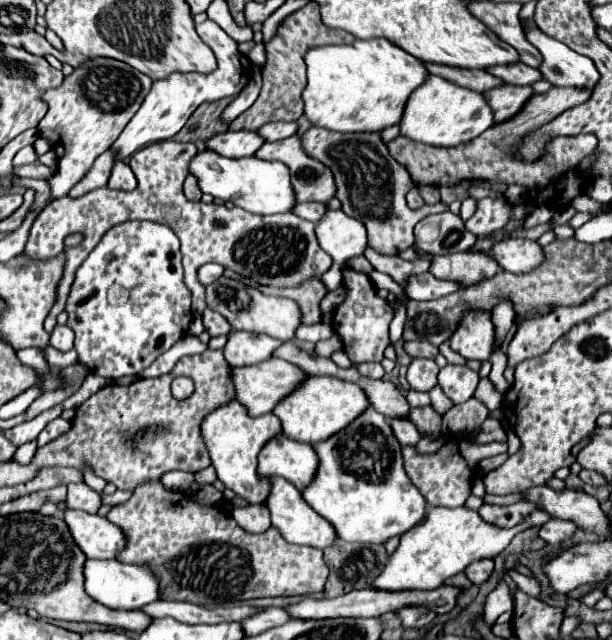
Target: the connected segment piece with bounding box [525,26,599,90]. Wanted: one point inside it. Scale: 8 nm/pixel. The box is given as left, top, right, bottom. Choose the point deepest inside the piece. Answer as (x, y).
(561, 66)

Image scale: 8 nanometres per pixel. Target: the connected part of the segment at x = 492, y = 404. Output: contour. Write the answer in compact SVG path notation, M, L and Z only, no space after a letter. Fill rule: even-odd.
M481 378L477 392L475 392L475 398L479 398L487 408L501 408L501 402L503 402L503 394L499 394L493 388L489 378Z

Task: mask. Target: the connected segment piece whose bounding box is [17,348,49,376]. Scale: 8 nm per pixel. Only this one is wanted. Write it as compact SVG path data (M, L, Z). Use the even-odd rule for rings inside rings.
M23 348L23 350L17 350L17 358L19 358L23 364L31 364L31 368L35 368L41 376L49 370L49 366L45 364L43 354L41 354L39 348Z

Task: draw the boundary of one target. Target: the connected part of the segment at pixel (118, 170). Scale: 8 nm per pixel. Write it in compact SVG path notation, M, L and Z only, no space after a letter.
M119 162L113 166L111 178L107 182L107 188L115 188L115 190L135 190L137 180L133 170L127 166L127 162Z

